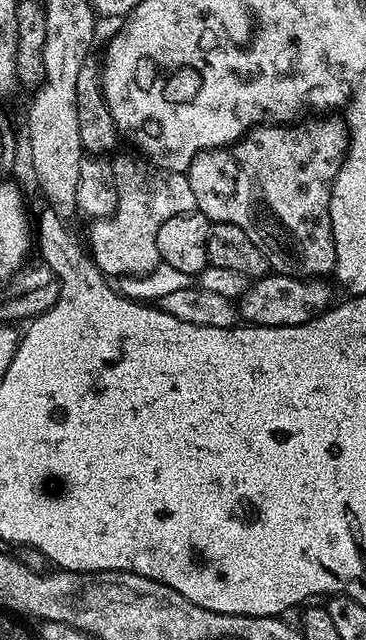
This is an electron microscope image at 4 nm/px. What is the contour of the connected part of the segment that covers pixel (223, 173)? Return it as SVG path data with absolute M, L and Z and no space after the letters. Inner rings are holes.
M338 115L329 117L332 118L324 122L323 125L308 125L304 129L301 129L301 124L298 123L263 124L251 130L242 140L236 141L232 145L220 149L205 149L204 152L197 153L188 170L188 176L192 183L192 195L196 195L196 203L198 204L197 212L203 213L211 223L232 223L236 227L240 227L240 231L244 231L244 235L248 235L248 239L252 239L252 243L256 243L256 247L260 247L260 251L266 254L267 266L273 272L282 273L285 277L322 279L327 276L325 273L333 274L336 269L334 232L330 230L330 192L346 155L348 132L347 122L341 116L340 118L338 118Z

